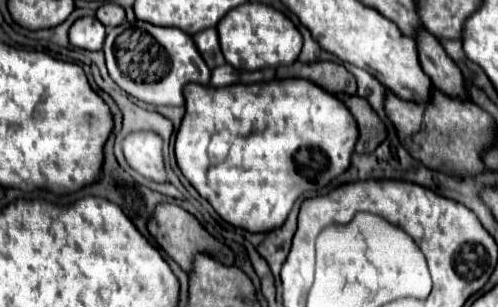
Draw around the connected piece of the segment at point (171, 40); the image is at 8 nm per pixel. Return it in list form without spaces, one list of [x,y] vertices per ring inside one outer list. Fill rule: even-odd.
[[[140,20],[126,22],[108,32],[104,54],[110,78],[124,92],[152,106],[184,106],[186,84],[210,82],[210,68],[200,58],[192,36],[184,34],[182,30],[162,28]]]

